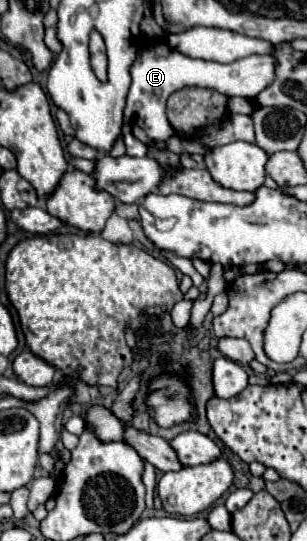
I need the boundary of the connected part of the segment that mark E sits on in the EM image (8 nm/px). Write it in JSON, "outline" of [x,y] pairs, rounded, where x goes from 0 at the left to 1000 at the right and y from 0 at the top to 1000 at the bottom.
{"outline":[[[511,74],[459,85],[446,92],[446,107],[427,122],[427,163],[407,181],[407,226],[446,229],[472,240],[472,248],[498,259],[544,259],[570,248],[564,237],[544,233],[537,218],[537,189],[550,174],[590,163],[681,163],[707,166],[733,177],[792,177],[805,185],[831,185],[850,166],[863,166],[896,148],[896,107],[889,104],[805,104],[752,118],[713,118],[713,115],[674,115],[674,111],[635,111],[616,107],[564,89],[550,81]]]}

